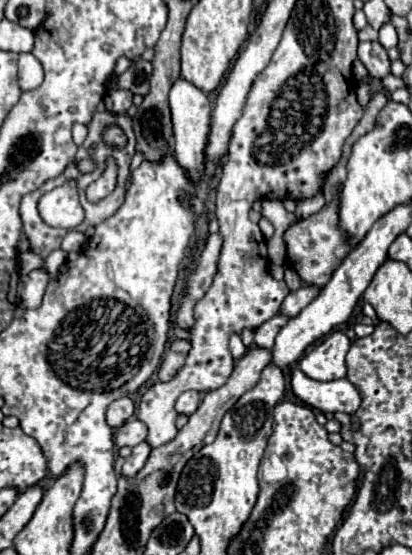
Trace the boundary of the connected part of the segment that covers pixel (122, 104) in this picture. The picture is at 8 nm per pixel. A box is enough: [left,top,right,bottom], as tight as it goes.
[105,90,133,112]

